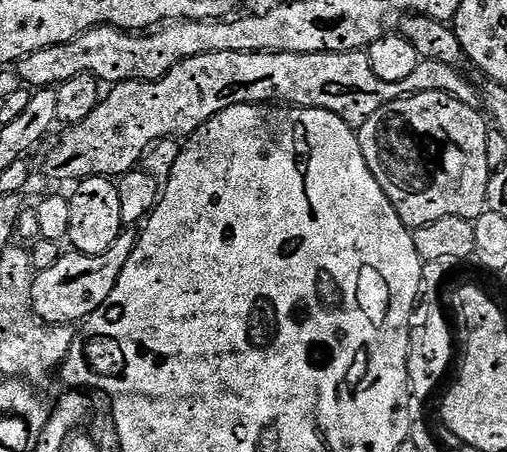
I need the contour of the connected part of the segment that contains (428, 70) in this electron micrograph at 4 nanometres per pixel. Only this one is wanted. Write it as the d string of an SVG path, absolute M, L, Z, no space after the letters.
M365 51L361 52L317 52L316 54L292 54L291 52L249 52L248 54L232 54L231 52L213 52L212 54L200 54L188 58L184 62L177 64L168 74L164 74L164 78L159 80L129 80L123 84L115 84L105 93L104 98L96 106L96 110L92 110L92 114L88 114L88 118L84 118L84 122L67 127L66 133L51 146L46 152L46 157L42 160L42 168L54 180L86 180L89 176L109 176L117 178L130 172L134 168L139 167L143 154L150 149L158 140L169 140L171 138L185 138L193 134L196 130L200 130L200 126L204 126L204 122L208 122L208 118L213 116L221 116L229 110L239 106L247 106L250 104L262 105L271 102L277 102L282 106L293 106L295 108L319 108L320 110L328 110L332 114L336 114L345 124L349 124L351 128L357 130L361 128L364 121L372 114L376 114L376 110L380 110L380 106L384 106L388 102L398 100L401 96L413 96L415 92L443 92L449 96L454 96L456 102L464 102L464 106L472 106L478 108L482 104L482 93L477 83L473 84L459 69L442 64L438 60L426 60L419 63L416 70L412 70L412 74L408 74L408 78L404 78L404 82L384 82L384 78L376 78L376 74L372 70L372 62L369 55Z

